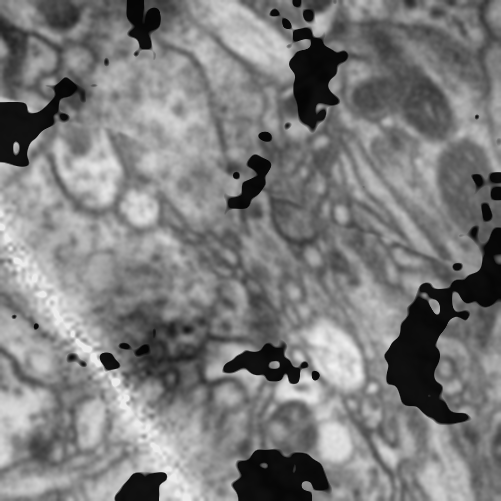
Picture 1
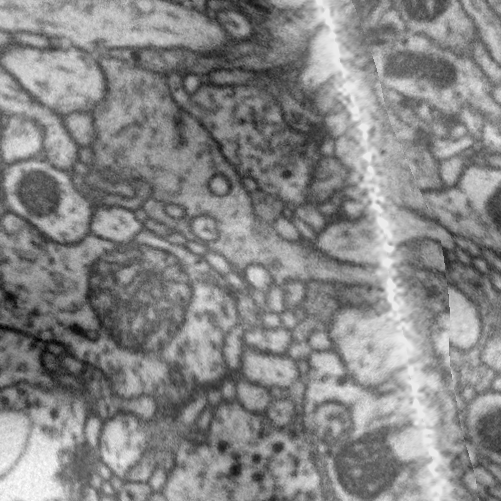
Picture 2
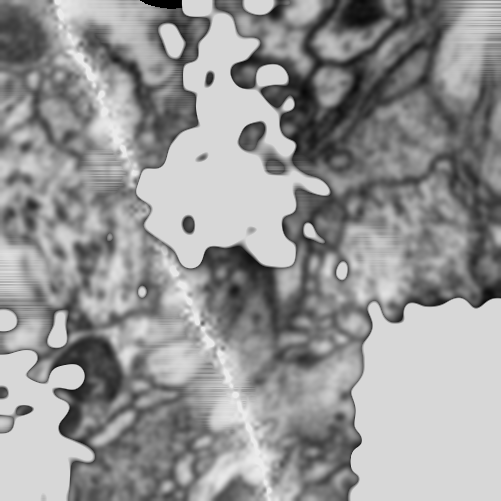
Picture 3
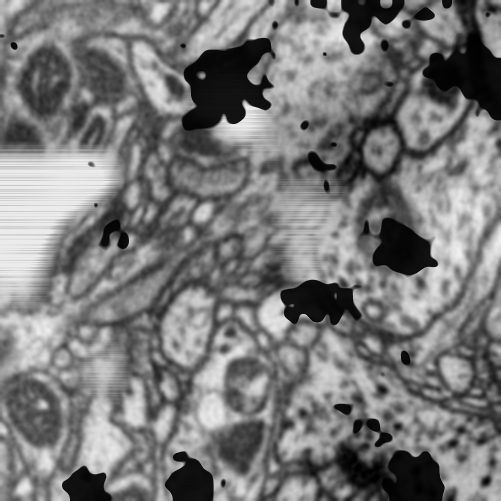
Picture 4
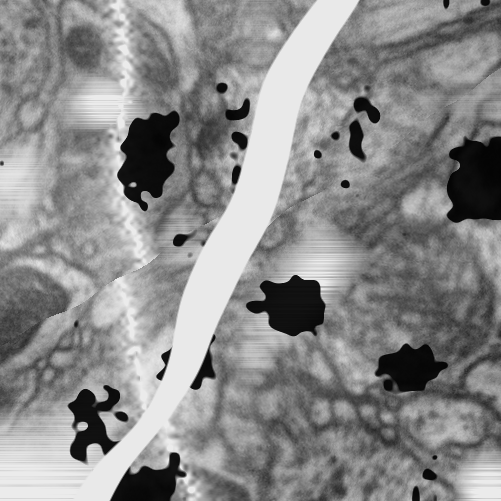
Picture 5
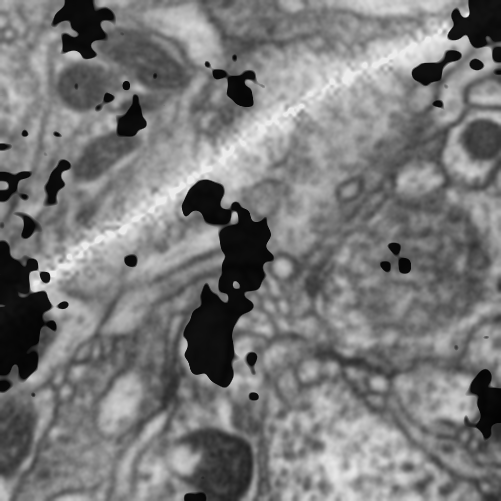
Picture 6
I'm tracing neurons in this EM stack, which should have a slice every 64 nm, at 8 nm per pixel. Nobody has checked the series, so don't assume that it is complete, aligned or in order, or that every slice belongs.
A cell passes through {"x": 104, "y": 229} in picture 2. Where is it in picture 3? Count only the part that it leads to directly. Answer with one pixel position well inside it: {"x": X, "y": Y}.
{"x": 331, "y": 84}

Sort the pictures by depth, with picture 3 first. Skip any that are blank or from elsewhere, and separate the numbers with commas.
3, 5, 6, 2, 4, 1

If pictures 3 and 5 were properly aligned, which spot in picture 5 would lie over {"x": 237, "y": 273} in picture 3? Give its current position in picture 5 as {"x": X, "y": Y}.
{"x": 243, "y": 313}

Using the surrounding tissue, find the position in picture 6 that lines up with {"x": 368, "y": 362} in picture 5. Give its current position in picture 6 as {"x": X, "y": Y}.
{"x": 363, "y": 325}

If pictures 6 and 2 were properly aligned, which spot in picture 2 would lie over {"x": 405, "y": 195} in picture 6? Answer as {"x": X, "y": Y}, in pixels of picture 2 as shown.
{"x": 129, "y": 229}

